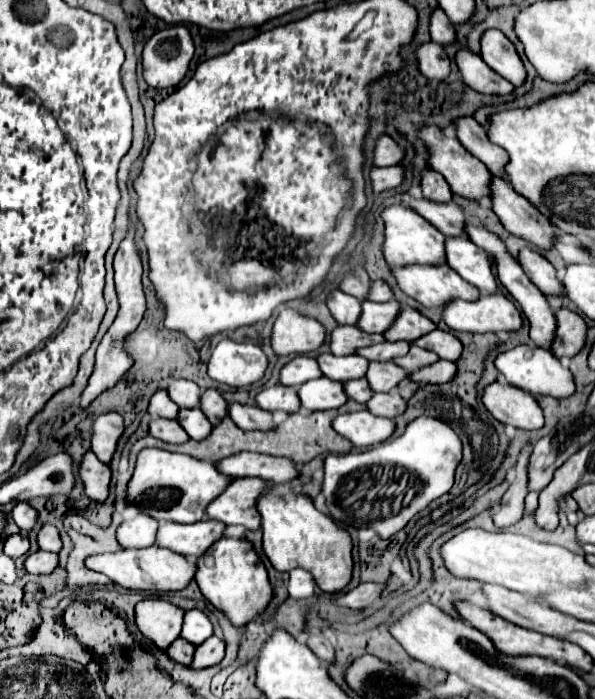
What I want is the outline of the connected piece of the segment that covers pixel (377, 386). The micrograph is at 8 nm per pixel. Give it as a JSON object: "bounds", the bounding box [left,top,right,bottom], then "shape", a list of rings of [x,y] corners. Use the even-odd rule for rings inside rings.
{"bounds":[366,362,408,392],"shape":[[[370,362],[366,378],[374,392],[390,392],[408,378],[408,372],[404,372],[394,362]]]}

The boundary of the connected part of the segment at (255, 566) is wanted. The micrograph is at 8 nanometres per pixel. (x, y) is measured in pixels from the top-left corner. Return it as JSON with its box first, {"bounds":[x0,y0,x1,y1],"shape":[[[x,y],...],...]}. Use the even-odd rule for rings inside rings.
{"bounds":[194,536,272,626],"shape":[[[222,536],[220,540],[216,540],[198,558],[198,570],[194,578],[202,594],[216,608],[220,608],[236,626],[244,626],[250,620],[254,620],[268,606],[272,598],[268,572],[262,560],[258,558],[254,546],[248,540],[238,540],[238,538],[228,538],[228,536]]]}

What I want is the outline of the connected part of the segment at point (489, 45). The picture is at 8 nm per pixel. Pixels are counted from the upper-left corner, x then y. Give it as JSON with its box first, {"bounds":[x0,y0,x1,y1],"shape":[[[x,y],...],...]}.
{"bounds":[480,30,526,86],"shape":[[[486,30],[480,38],[480,46],[482,46],[482,52],[480,52],[482,60],[494,72],[498,72],[514,86],[520,86],[524,82],[526,78],[524,64],[516,54],[514,44],[500,30]]]}

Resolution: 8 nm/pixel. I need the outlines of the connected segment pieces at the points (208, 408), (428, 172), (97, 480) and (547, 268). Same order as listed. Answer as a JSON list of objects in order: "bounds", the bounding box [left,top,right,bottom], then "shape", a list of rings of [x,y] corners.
[{"bounds":[200,388,228,426],"shape":[[[208,388],[200,396],[200,410],[206,414],[212,426],[216,426],[216,422],[220,422],[220,418],[226,416],[228,402],[222,398],[222,394],[216,388]]]},{"bounds":[422,168,452,202],"shape":[[[424,168],[422,170],[422,192],[424,198],[434,200],[434,202],[448,202],[452,200],[452,190],[448,186],[448,182],[444,180],[442,174],[434,172],[432,168]]]},{"bounds":[78,450,110,502],"shape":[[[88,450],[82,456],[82,462],[78,466],[78,478],[84,484],[84,492],[88,498],[96,502],[104,502],[108,496],[108,484],[110,484],[110,468]]]},{"bounds":[518,246,562,294],"shape":[[[524,246],[518,254],[518,262],[528,274],[528,278],[544,292],[544,294],[560,294],[562,286],[560,280],[556,278],[554,266],[536,250]]]}]

